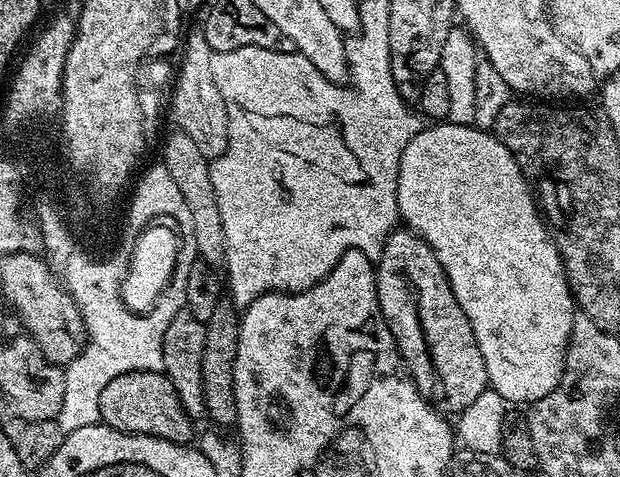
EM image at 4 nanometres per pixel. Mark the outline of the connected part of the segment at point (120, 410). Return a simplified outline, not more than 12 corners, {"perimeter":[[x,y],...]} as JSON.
{"perimeter":[[163,372],[102,386],[114,430],[191,445],[193,417]]}

